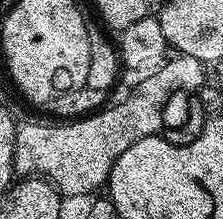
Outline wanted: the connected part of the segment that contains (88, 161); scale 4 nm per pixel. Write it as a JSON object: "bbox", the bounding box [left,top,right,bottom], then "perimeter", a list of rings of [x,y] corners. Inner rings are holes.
{"bbox":[16,54,206,198],"perimeter":[[[176,54],[165,60],[158,70],[147,73],[143,77],[145,80],[134,85],[132,93],[114,108],[110,106],[105,111],[97,110],[91,116],[67,122],[52,122],[56,124],[43,124],[40,120],[17,123],[16,176],[38,176],[41,180],[49,180],[64,198],[91,197],[95,188],[103,189],[107,185],[110,170],[122,153],[130,150],[134,142],[155,136],[165,127],[164,111],[172,92],[184,89],[192,92],[188,94],[199,93],[206,84],[204,68],[205,61]],[[106,123],[115,128],[115,132],[106,132]]]}

